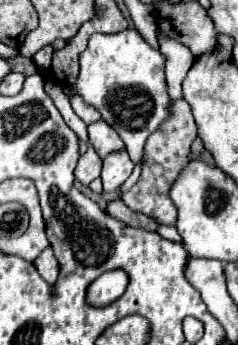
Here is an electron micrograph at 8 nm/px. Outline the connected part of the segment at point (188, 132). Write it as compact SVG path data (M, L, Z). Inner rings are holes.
M175 100L171 110L173 110L173 114L165 120L165 124L161 124L161 128L157 132L153 132L149 136L149 140L145 144L145 164L143 164L139 182L121 196L121 200L133 212L141 212L141 214L157 220L159 224L167 224L167 226L175 226L175 222L177 222L177 208L175 208L173 200L169 198L169 188L173 186L175 178L181 174L181 168L185 168L185 164L189 164L189 160L191 160L189 148L191 148L193 140L197 138L197 124L193 120L189 104L185 100Z

